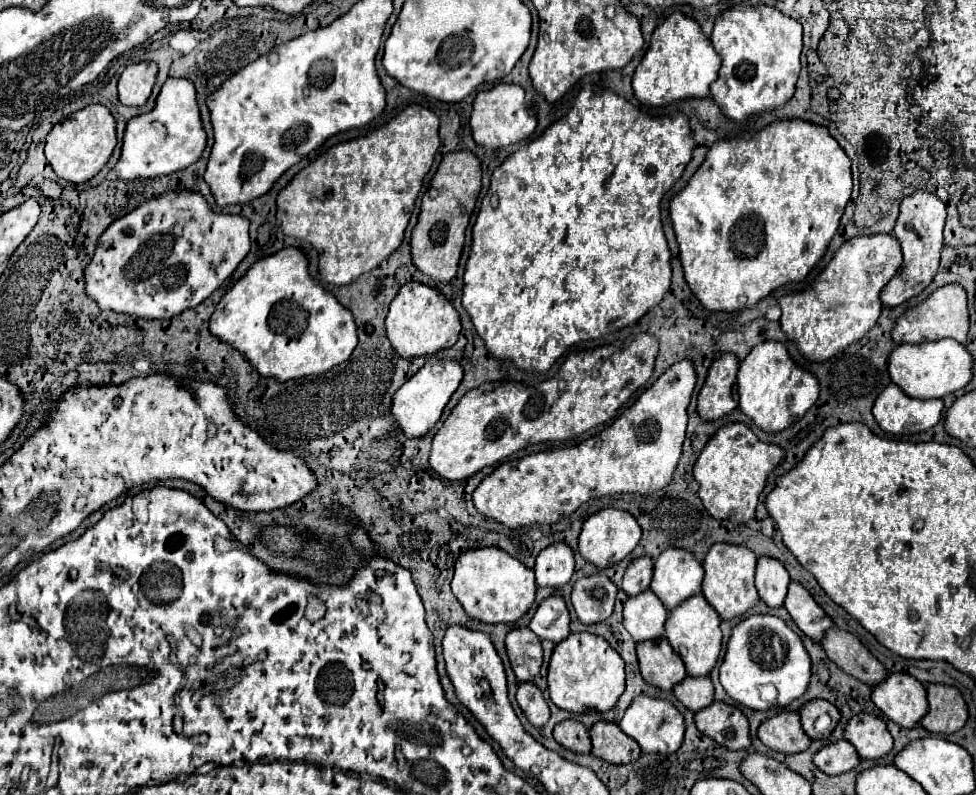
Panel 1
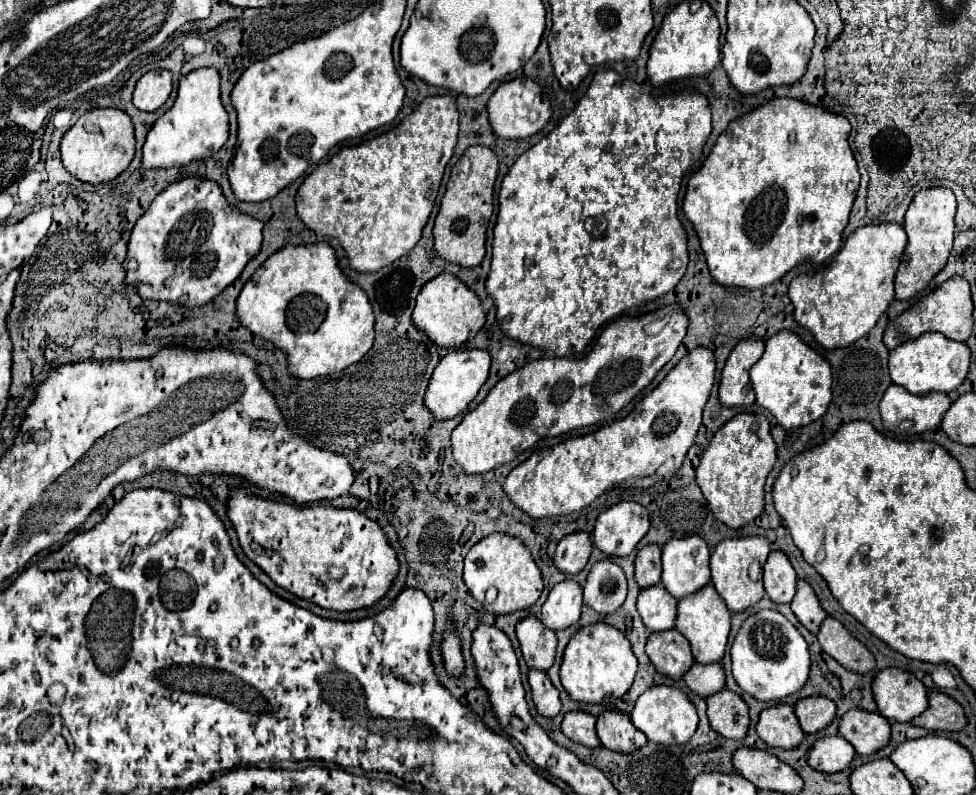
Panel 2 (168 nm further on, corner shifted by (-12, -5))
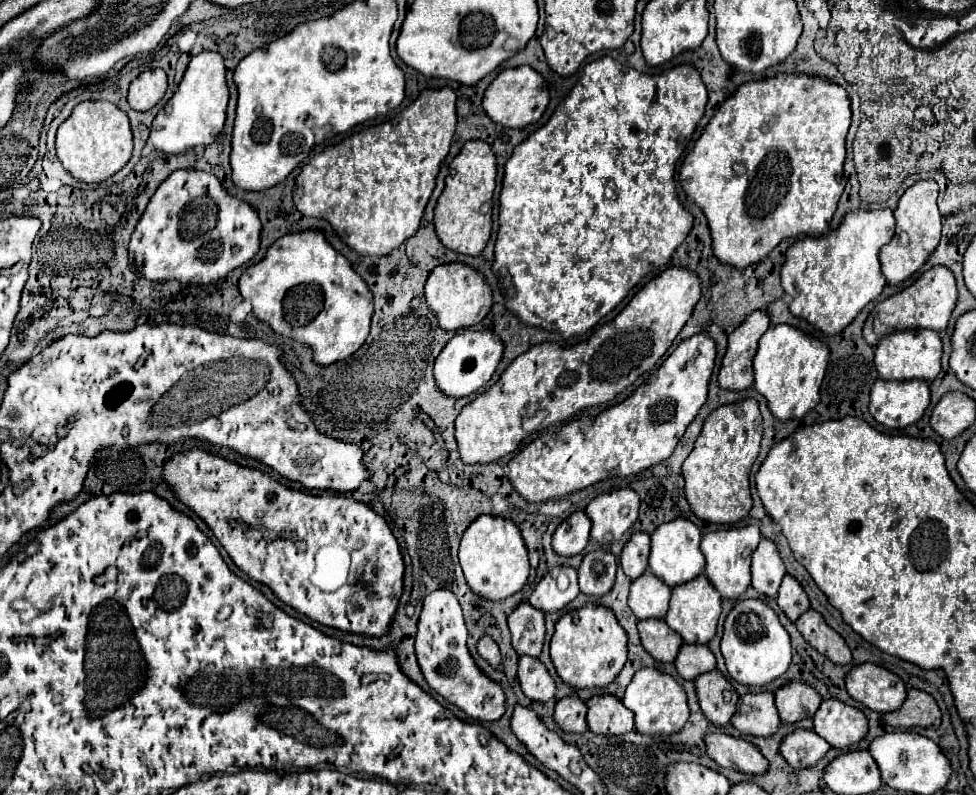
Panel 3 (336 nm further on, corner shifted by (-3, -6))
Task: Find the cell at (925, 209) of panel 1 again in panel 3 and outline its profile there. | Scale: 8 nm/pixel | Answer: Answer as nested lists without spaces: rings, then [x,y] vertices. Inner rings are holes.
[[[934,180],[916,182],[902,194],[898,208],[894,212],[896,236],[880,252],[882,274],[888,280],[888,284],[898,286],[904,280],[908,280],[914,272],[918,272],[924,266],[928,256],[936,250],[936,246],[940,242],[940,222],[942,222],[942,214],[938,210],[936,198],[938,198],[938,184]]]

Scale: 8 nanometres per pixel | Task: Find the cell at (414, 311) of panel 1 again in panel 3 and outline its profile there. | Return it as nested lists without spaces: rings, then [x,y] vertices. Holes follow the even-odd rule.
[[[458,262],[442,264],[442,266],[434,268],[426,280],[424,296],[426,296],[428,308],[434,312],[436,320],[438,320],[438,326],[444,332],[456,332],[462,328],[470,328],[470,326],[482,322],[482,318],[492,308],[492,290],[484,282],[484,278],[478,272],[474,272],[472,268],[458,264]]]

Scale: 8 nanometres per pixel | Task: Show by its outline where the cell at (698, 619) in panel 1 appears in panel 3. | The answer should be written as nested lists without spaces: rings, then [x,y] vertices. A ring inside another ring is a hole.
[[[700,574],[698,578],[690,580],[690,584],[682,584],[678,588],[672,588],[672,598],[670,598],[670,610],[666,614],[666,624],[678,632],[684,640],[684,644],[698,644],[704,646],[716,636],[716,626],[718,626],[718,616],[720,616],[720,594],[718,590],[710,584],[710,580]]]

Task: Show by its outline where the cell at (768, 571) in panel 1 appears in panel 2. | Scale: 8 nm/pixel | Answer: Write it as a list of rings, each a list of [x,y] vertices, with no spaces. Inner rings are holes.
[[[771,551],[763,567],[765,591],[775,603],[791,603],[795,595],[795,569],[783,551]]]

